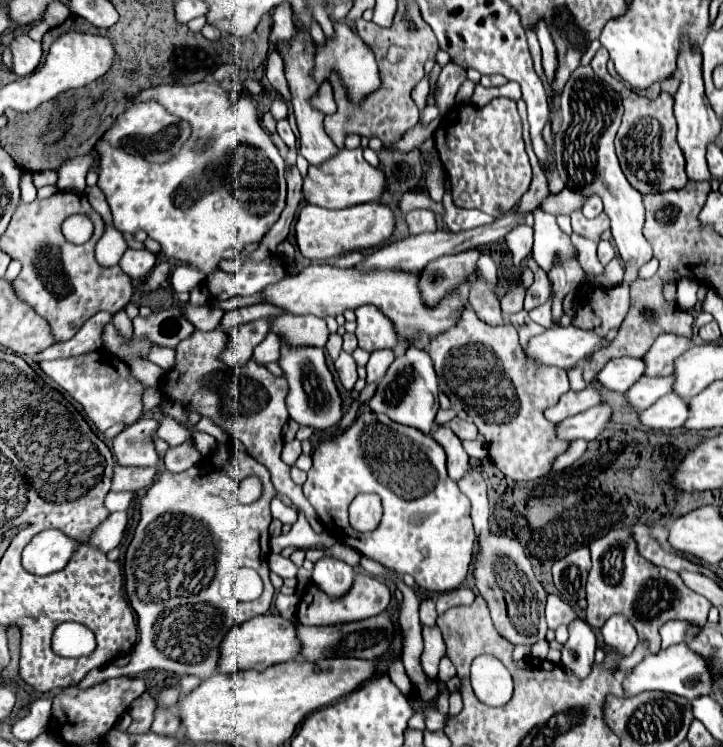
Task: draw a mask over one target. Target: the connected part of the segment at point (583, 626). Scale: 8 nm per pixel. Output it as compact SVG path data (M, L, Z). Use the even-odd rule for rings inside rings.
M580 618L572 624L570 638L562 646L562 666L568 668L576 678L584 680L594 664L594 650L596 650L596 636L592 628Z

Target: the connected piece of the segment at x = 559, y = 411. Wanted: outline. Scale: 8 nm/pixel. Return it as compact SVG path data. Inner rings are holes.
M588 386L588 388L584 388L582 392L576 392L576 394L570 390L552 408L546 408L544 416L550 422L558 424L560 420L570 418L570 416L582 412L584 408L590 408L590 406L596 406L596 404L600 404L600 394L594 390L594 386Z

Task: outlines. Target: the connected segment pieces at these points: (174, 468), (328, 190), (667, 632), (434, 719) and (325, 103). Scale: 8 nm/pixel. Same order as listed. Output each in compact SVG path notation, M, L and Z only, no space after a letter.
M188 440L176 448L170 448L164 456L164 464L166 464L166 470L170 470L170 472L184 472L184 470L196 466L200 462L200 458L202 458L200 452Z
M342 148L336 156L324 160L324 164L308 168L308 174L304 176L302 194L308 204L340 210L362 202L374 202L376 198L380 198L384 188L386 188L384 174L362 158L362 148L354 148L354 150Z
M668 620L660 628L662 650L666 650L668 646L674 646L674 644L688 644L700 630L702 630L702 626L690 624L686 620Z
M428 710L424 712L426 714L426 730L442 730L444 726L444 720L446 720L446 714L440 714L436 710Z
M324 82L316 94L316 100L314 100L314 108L320 108L324 110L326 114L332 114L336 112L336 102L334 102L334 96L332 96L332 86L328 82Z

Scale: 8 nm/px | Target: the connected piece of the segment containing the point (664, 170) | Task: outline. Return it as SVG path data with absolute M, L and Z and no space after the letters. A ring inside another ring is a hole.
M600 48L596 56L592 58L592 68L598 78L612 84L616 92L622 98L624 104L624 118L622 126L616 134L616 154L622 166L622 172L626 174L628 182L642 194L662 194L668 190L680 190L688 182L684 176L684 154L680 152L680 146L676 144L676 120L672 114L674 98L666 92L662 92L656 100L648 100L642 94L628 88L622 80L616 80L606 70L608 64L608 50Z

